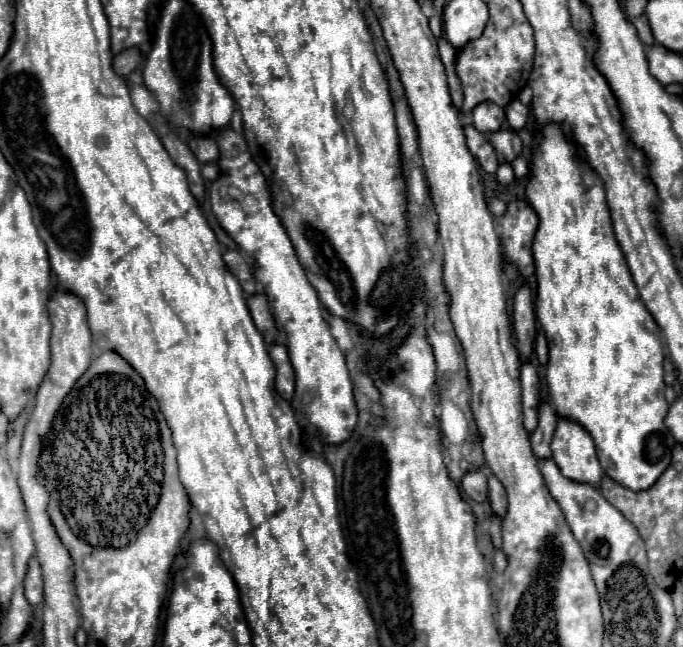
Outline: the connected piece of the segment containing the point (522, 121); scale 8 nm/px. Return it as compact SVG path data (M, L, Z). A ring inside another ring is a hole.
M513 100L505 106L505 116L507 116L507 122L513 130L519 130L523 126L527 126L529 122L529 106L521 104L519 100Z

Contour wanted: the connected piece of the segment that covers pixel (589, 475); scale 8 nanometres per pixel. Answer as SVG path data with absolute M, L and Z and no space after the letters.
M559 418L557 430L551 440L551 452L551 458L565 478L599 488L603 470L597 460L593 438L585 432L581 424Z

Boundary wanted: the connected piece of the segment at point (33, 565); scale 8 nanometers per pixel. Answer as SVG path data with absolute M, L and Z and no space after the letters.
M35 558L29 562L29 572L25 576L25 596L33 606L43 602L43 580L41 580L41 566Z

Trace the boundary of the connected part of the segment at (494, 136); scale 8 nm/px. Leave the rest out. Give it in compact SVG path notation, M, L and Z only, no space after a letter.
M502 130L494 132L489 137L491 146L495 148L499 164L511 164L523 150L521 138L513 130Z

